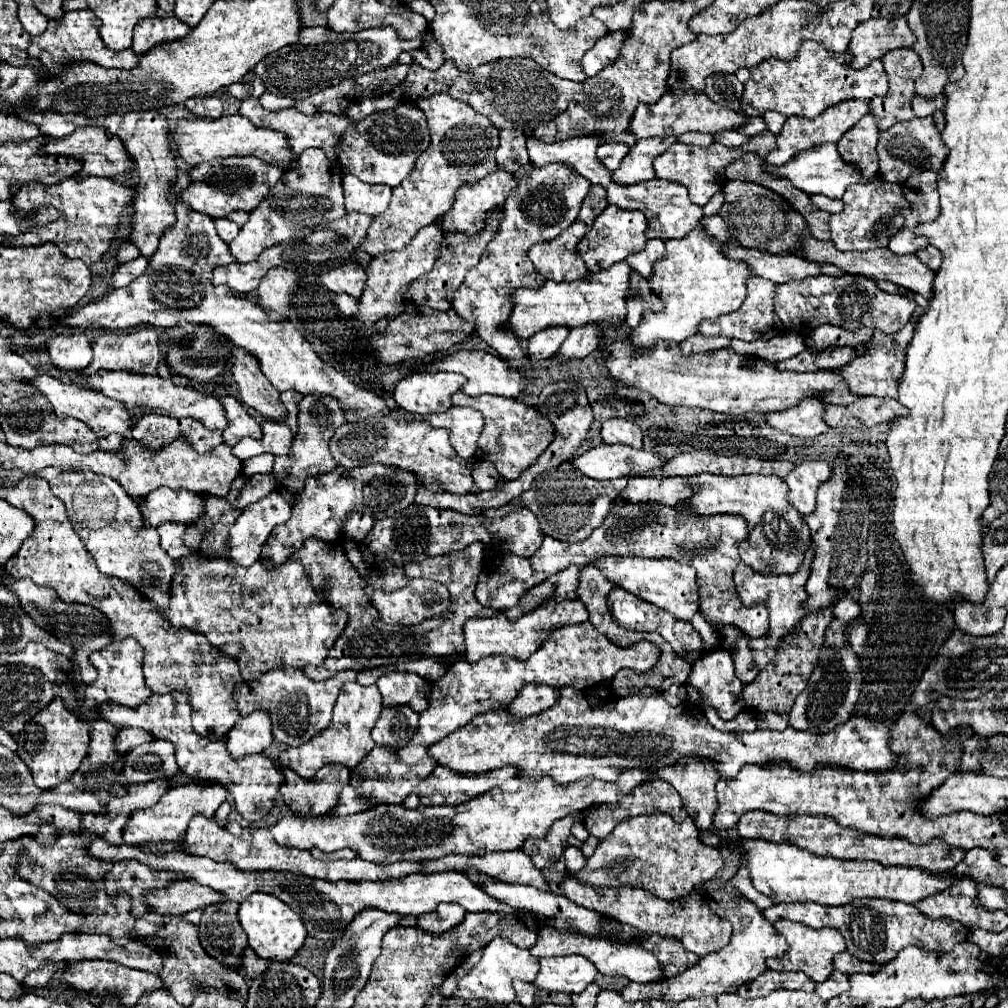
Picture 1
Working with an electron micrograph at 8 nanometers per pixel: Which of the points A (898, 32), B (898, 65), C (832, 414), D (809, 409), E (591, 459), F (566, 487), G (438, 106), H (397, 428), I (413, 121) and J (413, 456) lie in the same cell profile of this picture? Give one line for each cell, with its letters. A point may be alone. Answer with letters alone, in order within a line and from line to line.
A
B
C
D
E
F
G
H J
I

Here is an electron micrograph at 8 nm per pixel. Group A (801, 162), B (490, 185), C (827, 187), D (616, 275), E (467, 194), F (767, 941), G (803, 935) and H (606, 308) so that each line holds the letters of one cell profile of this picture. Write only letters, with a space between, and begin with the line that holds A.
A C
B E
D H
F
G

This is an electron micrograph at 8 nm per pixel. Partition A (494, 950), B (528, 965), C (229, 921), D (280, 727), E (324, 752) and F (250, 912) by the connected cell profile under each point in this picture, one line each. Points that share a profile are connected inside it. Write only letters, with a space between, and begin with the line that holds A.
A B
C
D
E
F

